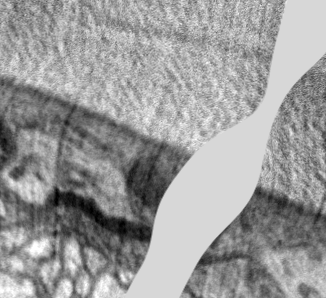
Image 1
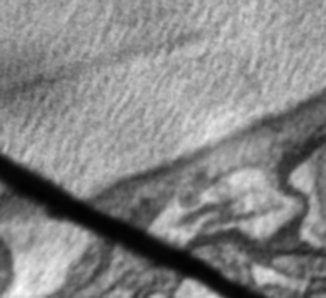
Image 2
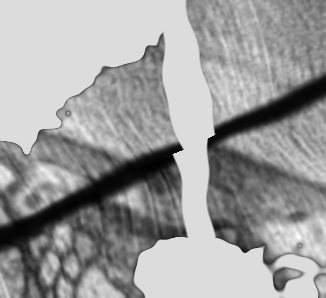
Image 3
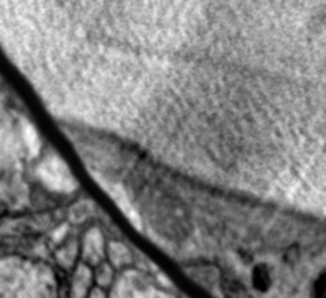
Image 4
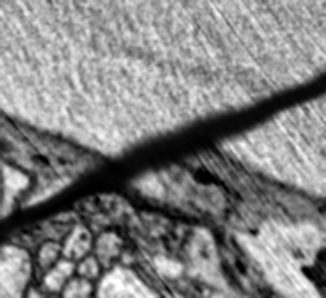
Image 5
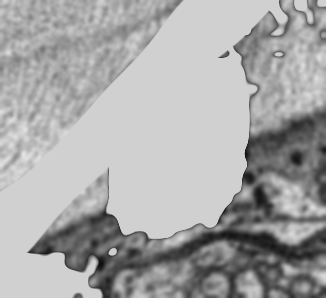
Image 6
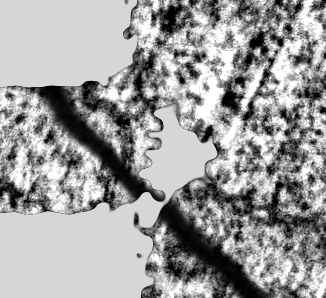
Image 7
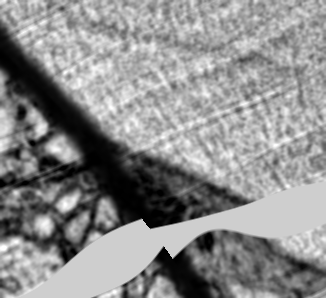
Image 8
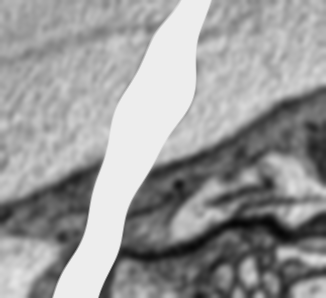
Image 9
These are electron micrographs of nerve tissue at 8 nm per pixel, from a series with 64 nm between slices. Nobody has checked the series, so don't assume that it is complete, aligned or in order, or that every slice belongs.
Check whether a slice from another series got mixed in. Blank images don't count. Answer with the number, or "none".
7

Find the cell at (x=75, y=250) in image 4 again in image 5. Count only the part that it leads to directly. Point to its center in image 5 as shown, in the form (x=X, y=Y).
(x=49, y=251)

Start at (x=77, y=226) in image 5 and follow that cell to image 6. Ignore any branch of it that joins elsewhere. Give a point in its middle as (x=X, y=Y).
(x=247, y=284)

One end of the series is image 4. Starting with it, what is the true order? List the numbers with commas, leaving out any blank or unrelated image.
4, 8, 1, 3, 2, 9, 6, 5

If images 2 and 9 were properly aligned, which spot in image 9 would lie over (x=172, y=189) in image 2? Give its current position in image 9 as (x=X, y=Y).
(x=210, y=170)

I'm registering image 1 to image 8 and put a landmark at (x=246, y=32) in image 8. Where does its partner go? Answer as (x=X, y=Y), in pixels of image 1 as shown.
(x=247, y=27)

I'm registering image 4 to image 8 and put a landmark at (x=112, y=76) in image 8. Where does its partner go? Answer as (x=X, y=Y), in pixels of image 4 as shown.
(x=133, y=89)

